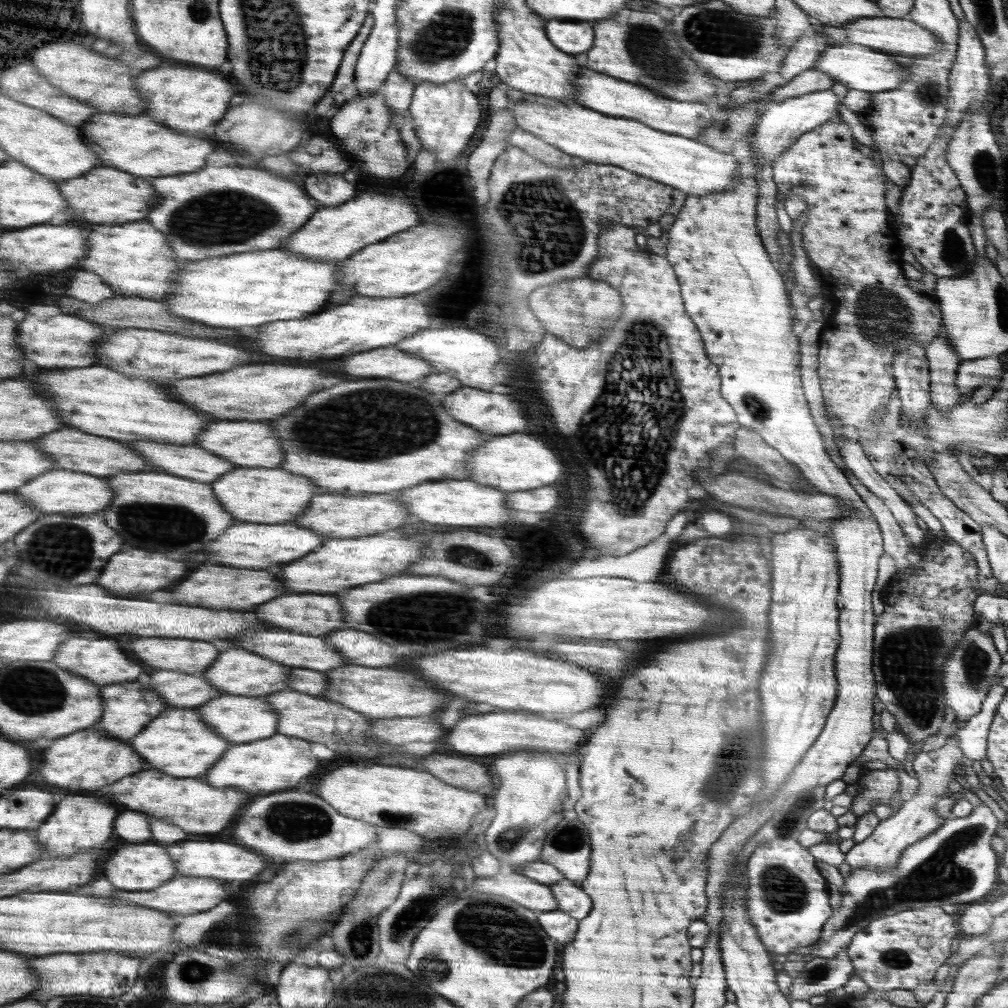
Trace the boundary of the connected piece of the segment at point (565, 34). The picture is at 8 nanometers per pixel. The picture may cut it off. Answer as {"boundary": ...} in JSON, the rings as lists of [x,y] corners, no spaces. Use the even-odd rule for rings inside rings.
{"boundary":[[[548,22],[548,36],[552,36],[552,44],[556,48],[564,48],[564,52],[582,54],[588,52],[594,44],[594,22]]]}

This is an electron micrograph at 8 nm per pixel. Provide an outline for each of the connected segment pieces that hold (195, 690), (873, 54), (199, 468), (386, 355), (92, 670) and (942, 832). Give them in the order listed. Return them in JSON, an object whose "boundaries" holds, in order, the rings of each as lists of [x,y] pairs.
{"boundaries":[[[[158,670],[150,676],[152,688],[160,688],[172,706],[202,706],[212,702],[214,698],[224,696],[206,676],[186,674],[186,672],[172,672],[172,670]]],[[[832,44],[820,54],[820,58],[814,62],[812,67],[830,75],[834,83],[841,82],[849,89],[871,93],[894,90],[908,76],[908,70],[904,70],[904,66],[900,66],[898,62],[894,62],[888,54],[878,52],[874,48],[860,46],[860,44],[846,44],[846,46]]],[[[136,442],[136,448],[144,452],[154,464],[166,468],[172,474],[214,482],[226,474],[230,474],[236,466],[210,450],[196,446],[180,446],[180,444],[160,444],[160,442]]],[[[396,346],[376,348],[372,352],[354,354],[342,364],[342,372],[360,378],[392,378],[400,382],[410,382],[432,374],[432,364],[412,353],[402,352]]],[[[74,638],[70,642],[66,641],[64,646],[60,646],[56,654],[56,662],[62,664],[62,668],[68,668],[70,672],[84,674],[90,680],[96,680],[98,684],[116,684],[116,682],[128,682],[128,680],[138,680],[146,668],[132,660],[122,644],[114,638],[100,638],[100,640],[88,640],[88,638]]],[[[984,802],[976,807],[972,815],[948,818],[948,822],[932,835],[908,847],[892,872],[852,868],[839,889],[841,905],[824,926],[821,943],[812,944],[812,956],[835,958],[840,951],[846,950],[860,928],[866,928],[871,919],[926,906],[964,904],[986,896],[998,878],[998,854],[994,852],[991,840],[999,826]]]]}

